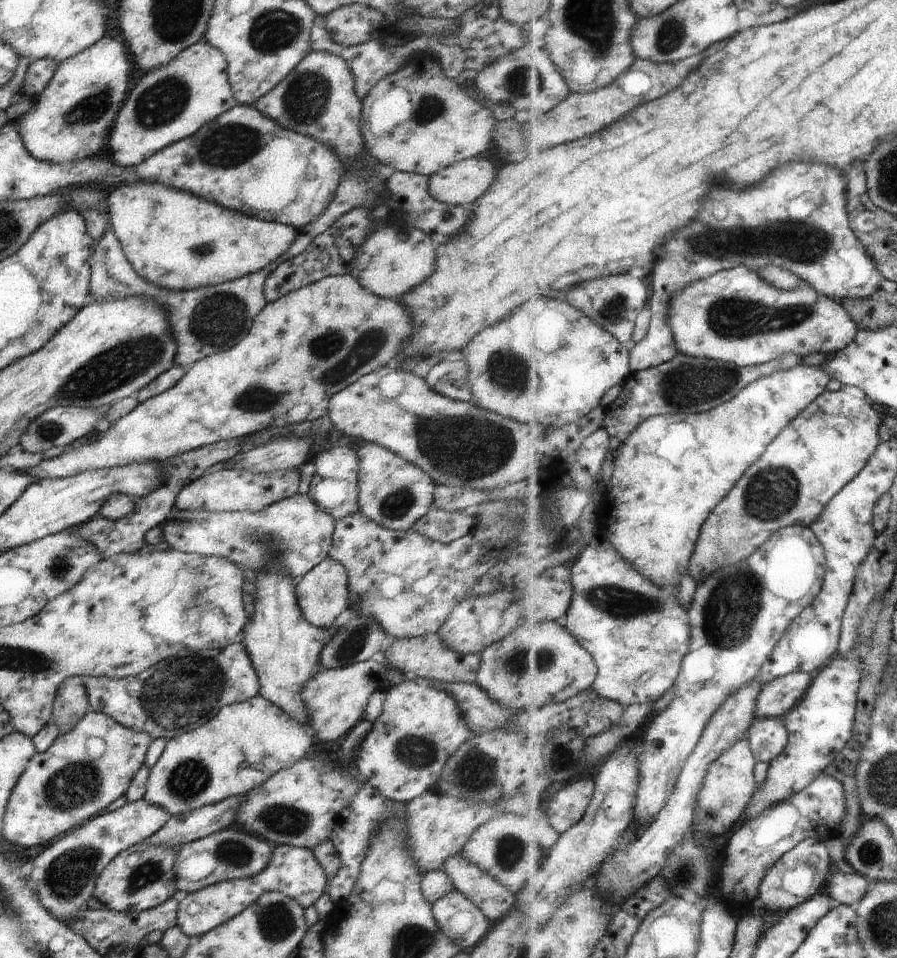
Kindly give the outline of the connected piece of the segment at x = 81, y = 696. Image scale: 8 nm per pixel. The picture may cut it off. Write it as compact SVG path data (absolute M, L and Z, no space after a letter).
M82 676L65 678L58 687L53 702L53 720L61 733L71 728L90 710Z

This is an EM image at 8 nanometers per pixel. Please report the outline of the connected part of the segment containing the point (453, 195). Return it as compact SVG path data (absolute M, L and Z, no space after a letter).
M472 157L438 169L427 180L430 196L452 206L473 203L490 188L496 170L490 161Z

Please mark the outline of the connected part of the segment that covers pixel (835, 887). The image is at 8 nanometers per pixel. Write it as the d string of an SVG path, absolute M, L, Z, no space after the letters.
M835 869L825 889L842 905L851 905L867 896L871 882L860 873L849 874Z

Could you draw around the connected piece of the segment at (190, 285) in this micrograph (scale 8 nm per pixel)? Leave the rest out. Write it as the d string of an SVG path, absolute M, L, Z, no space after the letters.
M136 181L112 190L106 206L110 230L118 237L126 260L138 276L157 287L178 292L221 285L260 272L284 255L298 236L293 226L246 216L192 193L150 181Z

